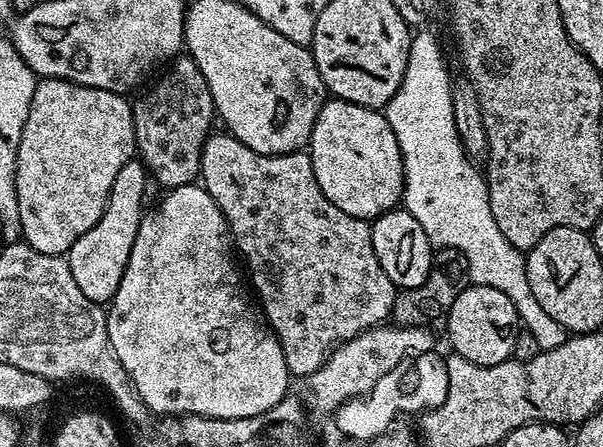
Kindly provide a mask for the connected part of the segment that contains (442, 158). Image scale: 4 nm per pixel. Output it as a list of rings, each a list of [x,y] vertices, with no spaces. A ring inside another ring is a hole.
[[[417,31],[410,36],[403,83],[399,83],[399,91],[395,91],[383,110],[403,155],[403,208],[415,215],[419,227],[427,231],[427,239],[434,247],[454,249],[464,255],[472,284],[495,287],[495,291],[503,291],[503,295],[515,303],[522,326],[535,335],[541,350],[559,347],[567,339],[565,328],[555,323],[555,319],[539,307],[539,299],[531,295],[525,270],[526,254],[507,243],[503,231],[499,231],[499,223],[495,223],[495,215],[491,215],[484,176],[478,166],[477,169],[473,166],[476,164],[465,152],[456,131],[454,86],[449,85],[445,55],[436,35],[425,32],[429,31]]]

